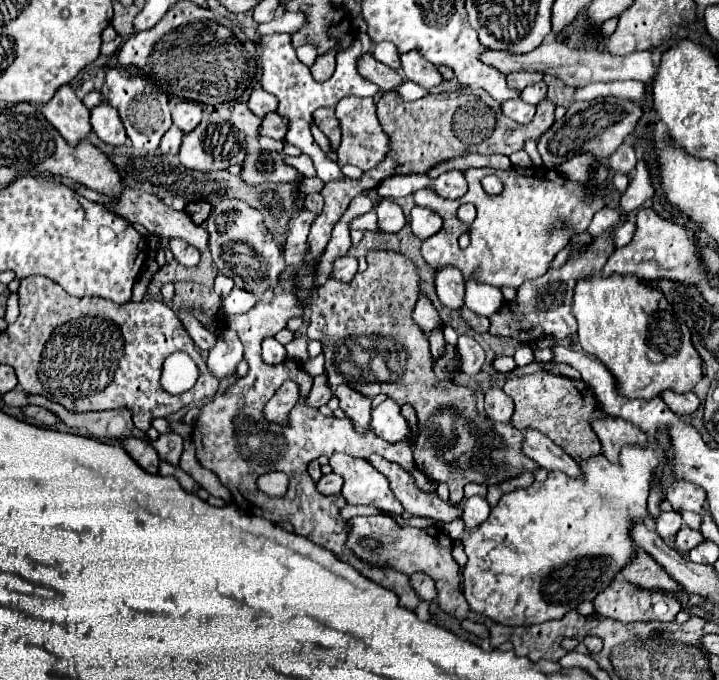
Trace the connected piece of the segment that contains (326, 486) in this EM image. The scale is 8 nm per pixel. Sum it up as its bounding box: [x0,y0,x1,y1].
[316,474,342,496]

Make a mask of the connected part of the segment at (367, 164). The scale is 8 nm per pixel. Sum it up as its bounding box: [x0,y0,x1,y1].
[336,96,390,170]

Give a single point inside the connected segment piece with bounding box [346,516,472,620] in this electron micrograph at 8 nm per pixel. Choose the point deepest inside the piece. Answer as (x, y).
(413, 550)

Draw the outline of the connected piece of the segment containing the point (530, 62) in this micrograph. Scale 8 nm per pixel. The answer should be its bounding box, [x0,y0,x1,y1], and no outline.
[482,40,658,88]

